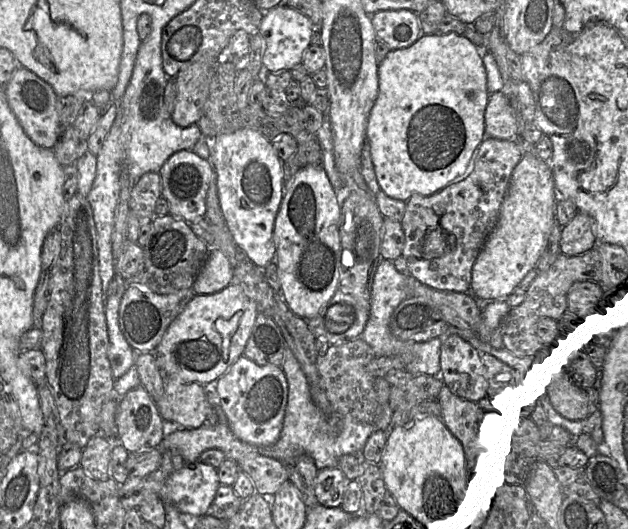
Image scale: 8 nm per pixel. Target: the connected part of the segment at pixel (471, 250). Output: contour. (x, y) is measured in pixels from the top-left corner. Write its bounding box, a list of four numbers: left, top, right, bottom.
[401,137,524,292]

